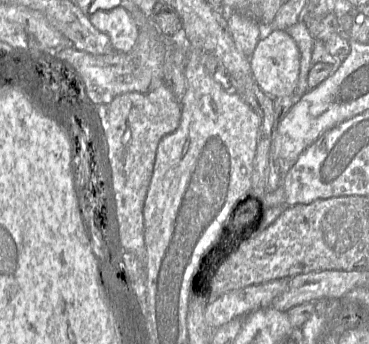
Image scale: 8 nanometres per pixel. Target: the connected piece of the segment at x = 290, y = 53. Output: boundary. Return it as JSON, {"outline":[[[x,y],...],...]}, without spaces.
{"outline":[[[264,30],[266,32],[259,40],[250,57],[252,75],[261,90],[272,99],[283,96],[293,96],[298,84],[300,72],[300,51],[294,39],[285,30]]]}

